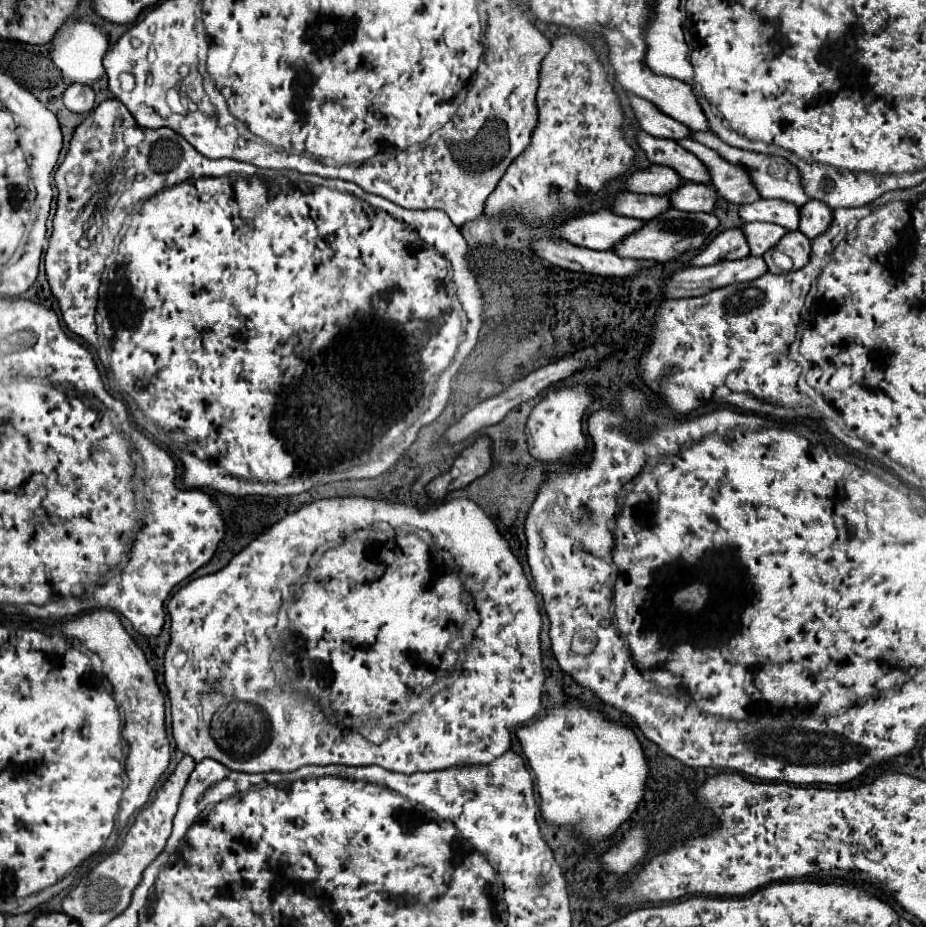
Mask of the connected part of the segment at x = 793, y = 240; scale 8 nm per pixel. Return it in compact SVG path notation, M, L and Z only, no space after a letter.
M799 230L789 232L777 246L775 250L787 254L793 260L793 270L801 268L803 264L809 262L809 254L811 254L811 240L807 236L803 236Z

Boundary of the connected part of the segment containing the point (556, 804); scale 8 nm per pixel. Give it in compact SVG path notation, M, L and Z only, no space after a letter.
M579 702L553 708L545 718L519 728L517 736L535 772L541 816L555 826L577 826L589 844L609 838L643 798L649 768L633 730L585 710Z

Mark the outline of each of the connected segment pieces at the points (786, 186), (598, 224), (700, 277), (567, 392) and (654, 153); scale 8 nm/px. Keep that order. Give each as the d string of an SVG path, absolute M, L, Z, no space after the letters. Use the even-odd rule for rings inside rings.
M693 132L691 136L697 142L703 142L705 146L711 146L713 150L719 150L719 154L723 154L723 158L731 160L731 162L739 162L741 166L747 166L747 170L751 170L751 180L755 182L755 186L759 186L759 194L763 198L779 198L779 200L787 200L793 202L797 206L807 204L807 200L811 200L805 194L803 188L803 180L799 176L799 170L785 158L781 156L767 156L767 154L757 154L757 152L749 152L749 150L741 150L741 148L733 148L727 146L721 138L717 138L715 134L703 134L703 132Z
M599 210L567 220L559 228L555 228L553 234L583 248L613 250L629 234L641 230L643 226L645 222L639 218L619 216L611 210Z
M747 256L743 260L723 260L711 266L689 266L685 270L677 270L673 278L669 278L663 286L667 298L683 298L683 296L703 296L709 290L717 290L735 282L755 280L767 274L767 264L763 258Z
M571 386L561 388L557 392L549 392L531 412L527 420L527 440L529 440L529 452L535 458L555 462L571 452L581 452L585 448L585 434L581 428L581 420L585 410L591 406L593 396L591 390L585 386Z
M639 132L639 146L645 150L647 158L653 164L671 166L673 170L679 172L679 176L683 180L703 182L703 184L707 184L711 180L709 168L703 162L699 162L699 158L695 158L695 154L681 148L675 140L663 140L663 138L659 140L655 136Z

